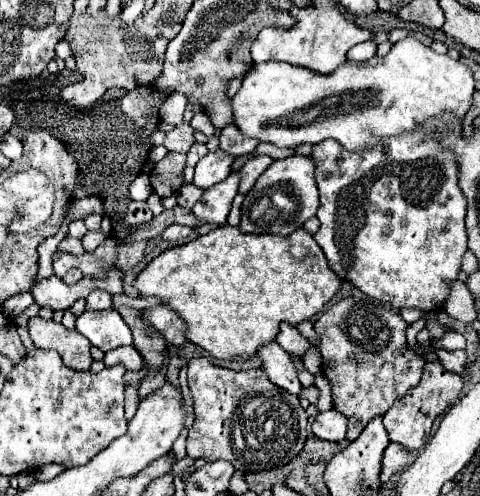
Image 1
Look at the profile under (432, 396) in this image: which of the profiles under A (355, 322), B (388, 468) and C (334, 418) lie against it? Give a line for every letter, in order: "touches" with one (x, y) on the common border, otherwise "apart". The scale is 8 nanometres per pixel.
A: touches (408, 389)
B: touches (401, 446)
C: apart

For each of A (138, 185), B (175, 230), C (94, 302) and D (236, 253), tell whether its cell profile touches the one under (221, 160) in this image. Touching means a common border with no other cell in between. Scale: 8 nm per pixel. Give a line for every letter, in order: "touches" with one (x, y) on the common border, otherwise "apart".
A: apart
B: apart
C: apart
D: apart

